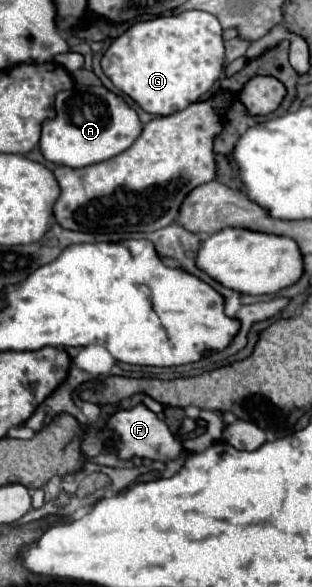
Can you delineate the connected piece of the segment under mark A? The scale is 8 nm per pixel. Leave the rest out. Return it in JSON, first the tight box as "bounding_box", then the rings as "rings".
{"bounding_box":[38,86,142,168],"rings":[[[76,86],[62,90],[54,100],[54,118],[42,122],[38,148],[44,160],[68,168],[84,168],[118,156],[142,132],[138,114],[114,92],[104,86]]]}

